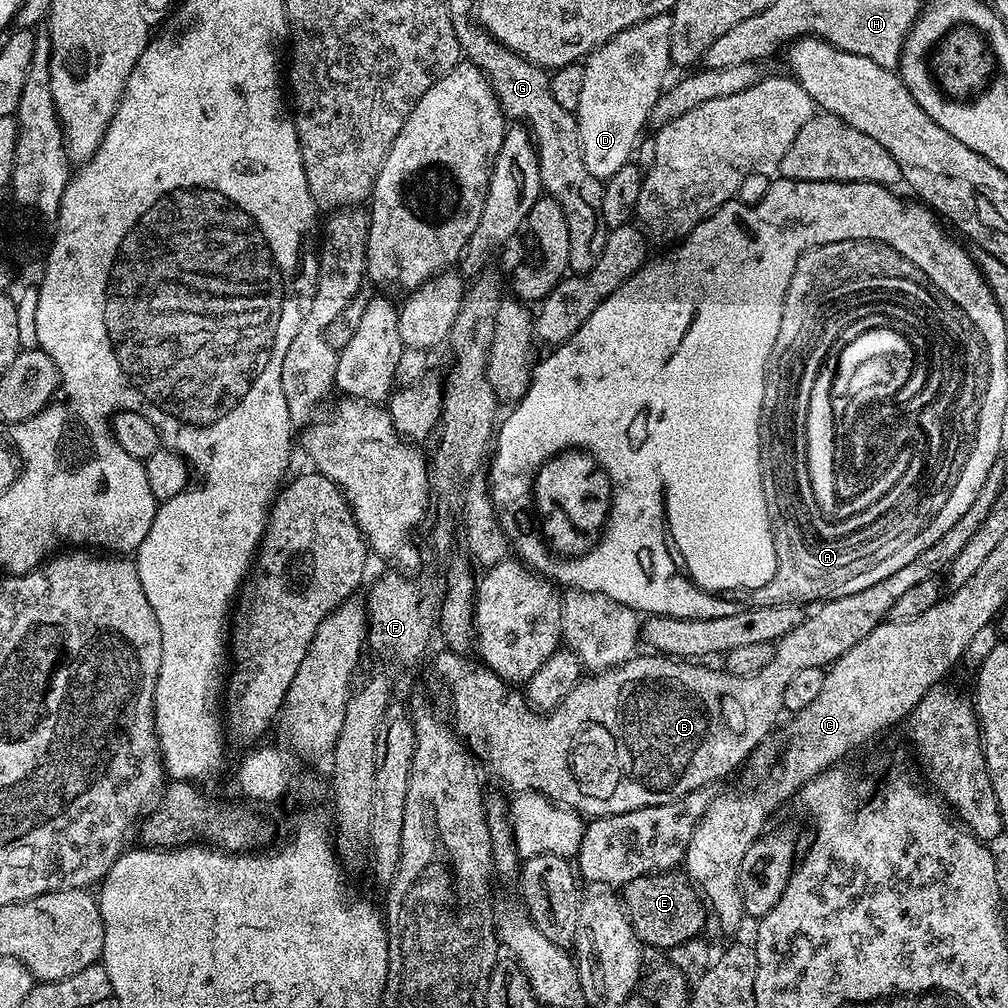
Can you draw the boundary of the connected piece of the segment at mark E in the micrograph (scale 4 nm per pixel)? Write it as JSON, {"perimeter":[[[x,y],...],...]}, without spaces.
{"perimeter":[[[683,871],[657,872],[623,885],[622,903],[641,945],[667,950],[701,935],[706,908]]]}

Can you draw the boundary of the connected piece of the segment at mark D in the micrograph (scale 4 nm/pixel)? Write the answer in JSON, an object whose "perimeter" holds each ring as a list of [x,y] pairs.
{"perimeter":[[[668,14],[639,20],[634,26],[610,38],[602,47],[593,50],[583,61],[586,79],[582,81],[582,95],[578,98],[574,115],[582,138],[582,158],[586,162],[586,170],[590,170],[590,174],[594,174],[594,178],[601,182],[608,180],[610,174],[622,170],[622,166],[633,159],[636,146],[642,139],[640,131],[644,123],[649,123],[654,102],[658,102],[660,93],[666,87],[664,79],[668,76],[668,68],[673,67],[670,58],[671,25],[672,18]]]}

